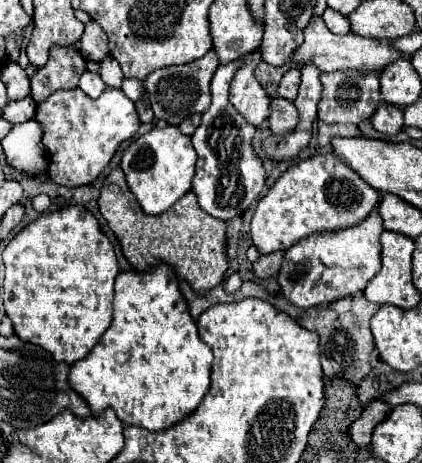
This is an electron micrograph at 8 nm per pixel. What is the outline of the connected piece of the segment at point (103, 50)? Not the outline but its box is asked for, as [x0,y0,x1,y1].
[78,22,108,62]

